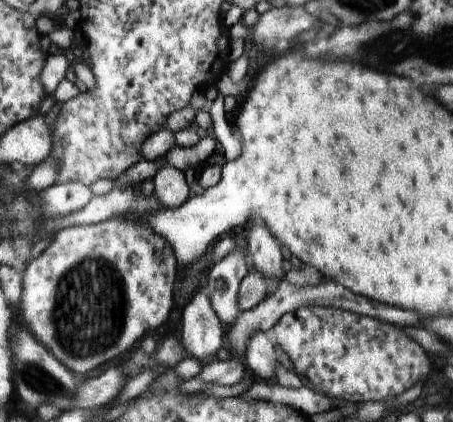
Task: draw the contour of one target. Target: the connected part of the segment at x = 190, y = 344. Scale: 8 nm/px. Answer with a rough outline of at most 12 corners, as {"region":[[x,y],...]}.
{"region":[[206,287],[183,310],[182,342],[204,365],[224,353],[226,325]]}

